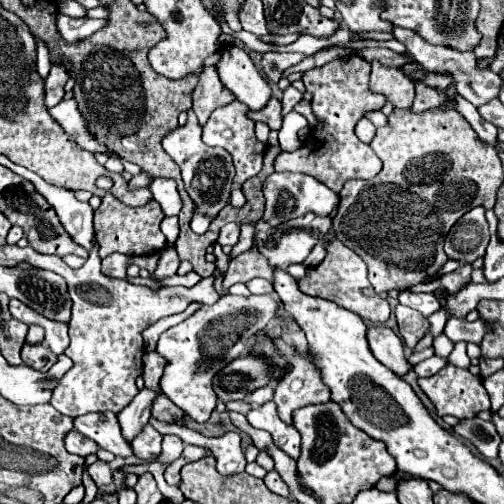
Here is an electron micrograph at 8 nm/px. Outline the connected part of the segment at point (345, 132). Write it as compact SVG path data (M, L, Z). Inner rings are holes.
M360 55L330 61L322 69L306 71L304 85L312 93L312 109L322 127L310 135L310 139L292 153L280 153L276 159L276 171L306 173L322 181L332 191L340 191L348 179L372 179L382 168L374 151L354 135L354 125L368 113L384 107L387 99L370 91L370 63Z

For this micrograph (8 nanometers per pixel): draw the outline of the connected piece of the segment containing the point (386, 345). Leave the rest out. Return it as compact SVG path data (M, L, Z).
M384 325L370 327L368 329L368 343L370 343L374 357L378 357L378 361L382 361L396 375L404 377L406 373L410 373L414 369L414 365L410 365L404 355L402 339L392 329L388 329Z

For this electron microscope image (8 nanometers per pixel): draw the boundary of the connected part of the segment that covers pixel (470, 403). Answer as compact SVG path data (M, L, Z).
M446 365L436 375L418 379L418 383L440 417L454 415L460 420L470 419L476 417L478 411L490 409L490 399L480 377L468 369Z

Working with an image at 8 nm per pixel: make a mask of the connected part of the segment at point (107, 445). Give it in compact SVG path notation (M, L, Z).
M88 413L82 417L76 417L74 429L80 431L84 437L90 437L100 447L112 451L120 457L132 457L132 447L122 435L118 415L116 413Z

